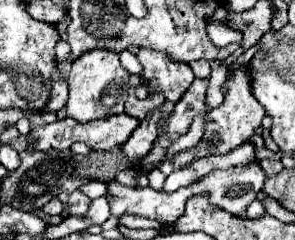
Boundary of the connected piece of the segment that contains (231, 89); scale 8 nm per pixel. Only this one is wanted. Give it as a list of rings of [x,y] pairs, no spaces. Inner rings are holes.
[[[240,67],[238,71],[234,71],[232,77],[226,79],[226,97],[224,103],[212,111],[206,113],[204,117],[204,137],[200,139],[200,143],[188,151],[180,151],[176,153],[170,161],[174,165],[174,169],[182,169],[188,167],[194,159],[202,159],[206,155],[226,155],[230,153],[234,147],[244,145],[246,141],[250,141],[252,135],[256,135],[256,129],[260,127],[266,111],[264,107],[254,99],[254,95],[250,93],[250,77],[248,77],[248,69]]]

